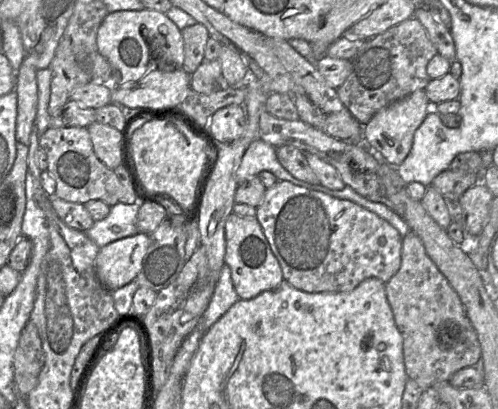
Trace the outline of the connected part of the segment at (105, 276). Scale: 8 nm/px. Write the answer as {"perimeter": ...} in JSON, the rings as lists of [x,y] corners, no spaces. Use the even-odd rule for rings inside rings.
{"perimeter":[[[137,233],[101,247],[95,259],[95,272],[101,284],[113,292],[133,281],[149,244],[148,234]]]}

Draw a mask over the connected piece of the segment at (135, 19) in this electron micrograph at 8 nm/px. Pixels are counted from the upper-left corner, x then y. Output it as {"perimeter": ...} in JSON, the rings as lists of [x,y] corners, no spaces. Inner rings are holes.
{"perimeter":[[[146,9],[120,10],[104,18],[97,31],[98,52],[106,58],[111,67],[110,85],[135,83],[147,72],[157,69],[155,59],[150,50],[158,46],[169,46],[169,65],[182,68],[184,62],[184,46],[181,30],[165,13]]]}

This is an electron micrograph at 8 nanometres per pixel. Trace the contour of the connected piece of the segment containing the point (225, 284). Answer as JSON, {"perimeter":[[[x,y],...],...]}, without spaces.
{"perimeter":[[[224,263],[220,271],[211,301],[200,322],[200,327],[203,328],[203,335],[238,300],[239,296],[232,282],[230,267]]]}

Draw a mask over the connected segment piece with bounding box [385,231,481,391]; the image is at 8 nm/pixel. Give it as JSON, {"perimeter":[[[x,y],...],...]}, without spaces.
{"perimeter":[[[412,231],[402,237],[401,265],[397,273],[385,283],[385,293],[403,339],[406,374],[422,391],[432,389],[437,382],[449,381],[450,377],[462,368],[481,363],[481,347],[477,334],[458,294],[427,255],[419,237]]]}

